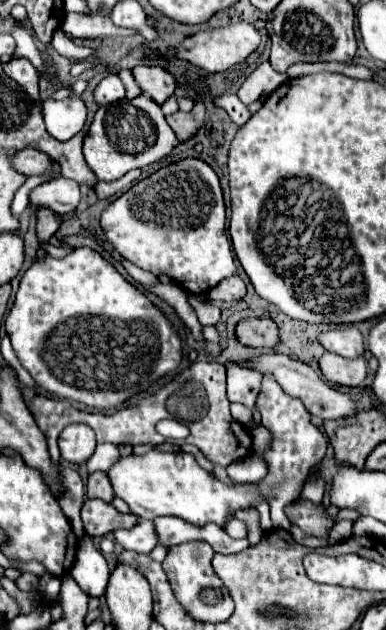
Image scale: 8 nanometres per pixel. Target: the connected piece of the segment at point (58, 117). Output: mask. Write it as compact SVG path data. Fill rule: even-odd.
M70 95L68 99L46 99L44 121L48 133L58 141L68 141L82 131L86 123L86 105L80 97Z

